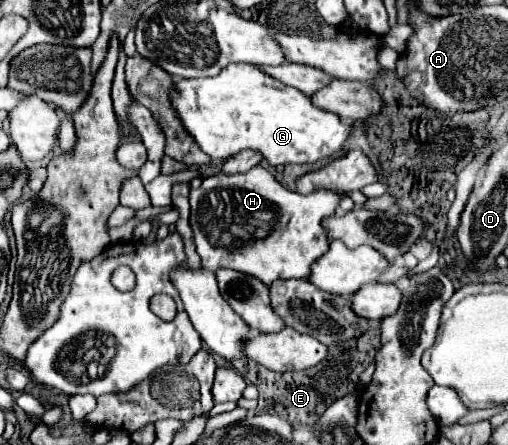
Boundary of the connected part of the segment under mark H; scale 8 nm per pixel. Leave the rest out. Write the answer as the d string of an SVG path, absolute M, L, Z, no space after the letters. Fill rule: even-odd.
M254 166L246 174L230 176L218 172L214 176L208 176L198 190L190 192L190 224L194 230L194 242L202 258L202 266L212 272L218 268L246 272L248 276L262 280L266 286L270 286L274 280L308 278L314 260L318 260L318 256L328 250L328 238L322 228L322 218L332 216L338 202L340 194L330 190L316 190L308 196L292 192L262 166Z

